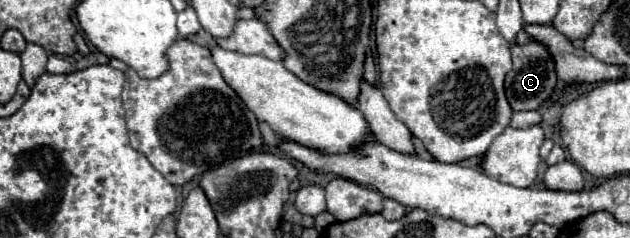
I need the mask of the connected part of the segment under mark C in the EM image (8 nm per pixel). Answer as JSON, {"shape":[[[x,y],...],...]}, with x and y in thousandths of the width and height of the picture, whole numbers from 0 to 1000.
{"shape":[[[840,172],[837,189],[817,189],[811,206],[811,231],[814,231],[814,282],[802,324],[802,382],[811,458],[814,466],[856,458],[884,366],[884,315],[878,290],[878,256],[871,256],[871,223],[865,223],[865,206],[852,189],[852,172]]]}

